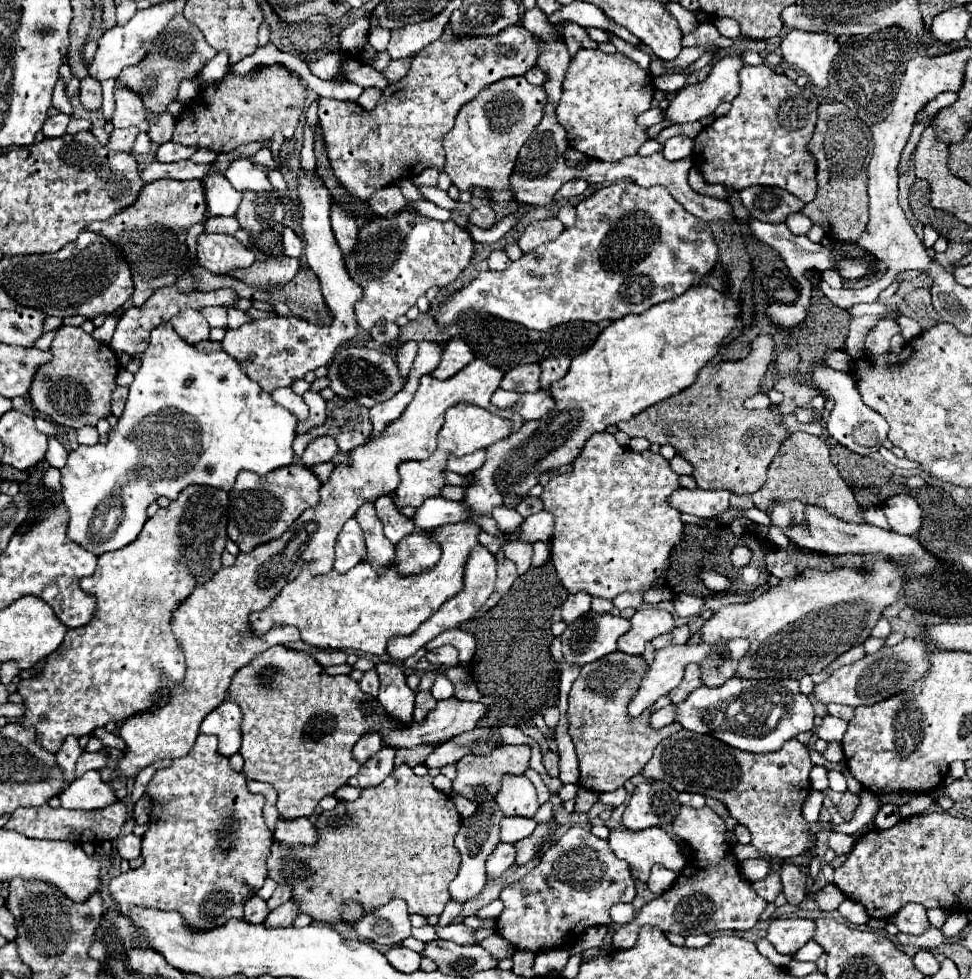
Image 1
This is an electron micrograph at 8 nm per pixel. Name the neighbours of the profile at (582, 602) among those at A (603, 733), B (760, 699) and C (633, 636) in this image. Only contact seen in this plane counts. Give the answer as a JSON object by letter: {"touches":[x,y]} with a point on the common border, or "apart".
{"A":"apart","B":"apart","C":"apart"}

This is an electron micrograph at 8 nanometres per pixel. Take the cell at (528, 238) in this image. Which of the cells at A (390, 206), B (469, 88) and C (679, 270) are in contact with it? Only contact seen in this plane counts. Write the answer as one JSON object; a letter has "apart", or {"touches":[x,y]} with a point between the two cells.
{"A":"apart","B":"apart","C":{"touches":[545,242]}}

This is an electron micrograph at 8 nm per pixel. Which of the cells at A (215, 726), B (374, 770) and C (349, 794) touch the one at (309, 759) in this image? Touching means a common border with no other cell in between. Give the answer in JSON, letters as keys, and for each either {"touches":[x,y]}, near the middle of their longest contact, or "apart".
{"A":{"touches":[241,720]},"B":{"touches":[354,774]},"C":{"touches":[340,788]}}

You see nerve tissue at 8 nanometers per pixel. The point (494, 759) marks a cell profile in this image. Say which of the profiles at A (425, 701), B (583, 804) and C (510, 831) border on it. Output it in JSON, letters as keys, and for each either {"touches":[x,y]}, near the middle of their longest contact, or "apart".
{"A":"apart","B":"apart","C":"apart"}

